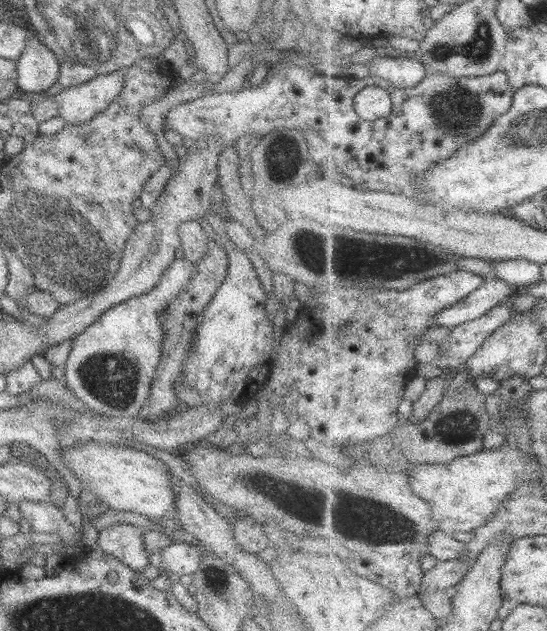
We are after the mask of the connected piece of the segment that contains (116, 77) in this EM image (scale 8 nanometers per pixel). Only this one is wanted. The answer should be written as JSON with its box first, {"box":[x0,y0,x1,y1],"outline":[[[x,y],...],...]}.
{"box":[51,70,123,126],"outline":[[[122,70],[99,74],[83,84],[64,87],[51,96],[57,102],[58,116],[67,125],[83,126],[114,100],[123,87]]]}

